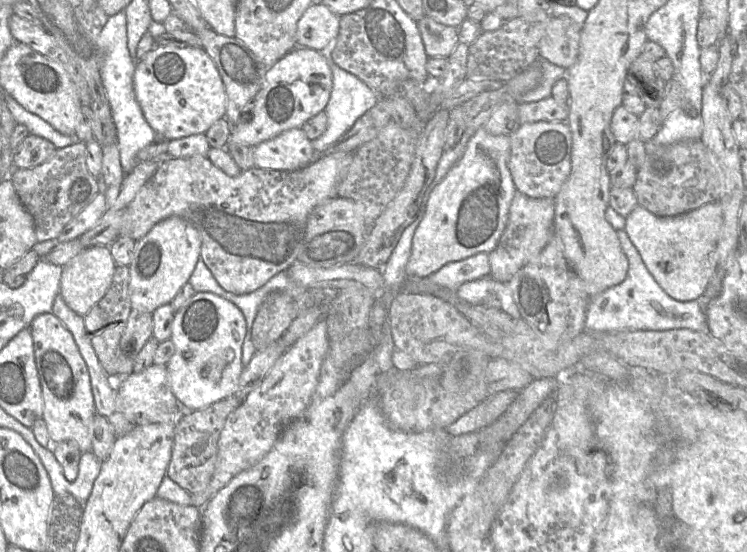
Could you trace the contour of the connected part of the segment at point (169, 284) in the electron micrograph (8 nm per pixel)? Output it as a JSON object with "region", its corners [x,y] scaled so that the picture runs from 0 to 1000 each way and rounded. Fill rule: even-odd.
{"region":[[[230,391],[210,404],[191,431],[182,438],[174,476],[173,538],[177,560],[205,569],[221,551],[228,551],[238,527],[252,511],[268,467],[269,431],[266,420],[253,402]]]}

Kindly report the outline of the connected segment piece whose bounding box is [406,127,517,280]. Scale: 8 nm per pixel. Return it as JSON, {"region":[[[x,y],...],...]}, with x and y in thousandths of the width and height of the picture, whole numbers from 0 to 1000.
{"region":[[[644,230],[629,248],[620,283],[574,355],[569,388],[553,428],[550,462],[544,480],[545,507],[570,504],[602,475],[644,457],[655,458],[664,449],[677,413],[683,371],[692,348],[680,304],[681,286],[681,245],[657,245]]]}

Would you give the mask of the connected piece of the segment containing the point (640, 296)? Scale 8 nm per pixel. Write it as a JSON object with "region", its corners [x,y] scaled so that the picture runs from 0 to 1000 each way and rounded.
{"region":[[[834,415],[825,418],[825,422],[831,451],[841,471],[841,493],[838,504],[830,514],[791,538],[784,569],[783,600],[795,605],[839,598],[924,596],[928,600],[948,600],[944,558],[938,542],[910,547],[894,536],[862,480],[838,418]]]}

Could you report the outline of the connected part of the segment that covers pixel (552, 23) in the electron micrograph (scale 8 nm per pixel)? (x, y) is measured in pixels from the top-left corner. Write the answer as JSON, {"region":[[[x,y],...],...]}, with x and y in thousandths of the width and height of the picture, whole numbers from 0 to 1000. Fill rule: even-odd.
{"region":[[[760,29],[736,31],[722,76],[722,103],[763,123],[775,100],[778,54],[779,49]]]}

